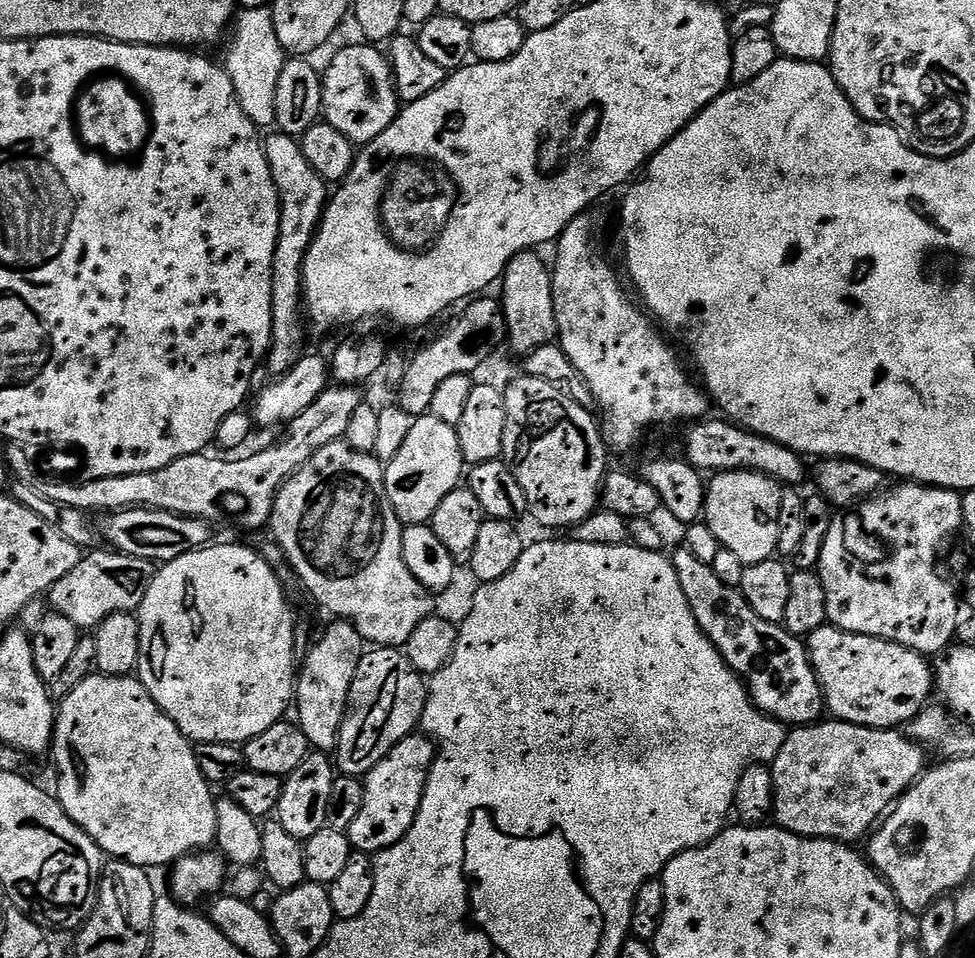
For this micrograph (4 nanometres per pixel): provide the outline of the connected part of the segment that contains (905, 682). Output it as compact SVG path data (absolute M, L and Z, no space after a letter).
M825 626L814 630L806 638L808 656L812 659L812 671L824 692L827 711L835 719L848 724L861 724L867 728L899 729L914 719L929 703L928 695L934 692L934 668L920 653L903 648L889 640L843 632L841 628Z

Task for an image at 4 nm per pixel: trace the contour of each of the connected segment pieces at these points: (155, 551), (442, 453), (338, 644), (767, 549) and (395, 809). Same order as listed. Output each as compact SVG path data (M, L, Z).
M125 508L123 512L114 512L107 517L108 520L102 524L102 532L108 535L108 540L117 552L125 552L127 556L134 558L146 558L153 562L167 562L178 558L187 552L193 552L196 548L209 547L213 539L213 529L206 520L195 520L193 516L179 516L173 512L163 512L157 508Z
M425 414L413 419L410 434L406 442L402 442L402 450L398 450L398 454L387 461L384 485L398 518L405 525L428 524L442 498L461 487L465 472L466 465L458 446L455 427L442 422L442 418Z
M343 618L332 623L336 624L330 625L321 636L319 633L318 639L311 645L308 657L305 658L303 667L299 669L294 689L295 723L300 725L302 734L306 734L309 745L315 751L329 754L335 753L336 743L340 740L340 727L344 721L344 715L348 713L350 686L354 682L354 674L358 674L358 662L362 662L366 651L366 642L358 634L358 630L353 624L349 624Z
M717 472L706 487L703 519L714 530L720 547L738 554L745 566L773 559L778 546L781 485L761 472Z
M413 734L402 738L363 777L366 802L358 818L350 822L347 834L353 849L375 854L394 846L414 826L414 818L422 806L428 775L436 761L436 745L427 735Z

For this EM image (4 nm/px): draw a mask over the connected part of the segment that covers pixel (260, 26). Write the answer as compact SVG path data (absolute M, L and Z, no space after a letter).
M269 7L243 9L235 19L233 34L234 38L230 44L226 62L224 61L224 68L231 81L234 82L234 90L239 100L239 105L242 106L243 112L255 122L258 128L264 128L264 126L273 127L276 120L274 101L277 97L278 77L282 72L286 53L281 43L278 42L271 9Z

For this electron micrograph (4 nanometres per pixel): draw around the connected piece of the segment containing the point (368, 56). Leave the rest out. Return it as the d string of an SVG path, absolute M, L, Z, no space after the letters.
M368 42L352 44L349 48L340 48L332 56L328 69L323 69L322 79L324 82L324 111L323 119L338 134L342 134L354 146L363 146L374 142L382 130L386 130L396 121L396 116L401 110L402 101L396 92L396 77L392 75L392 62L387 55L379 52L379 47Z

